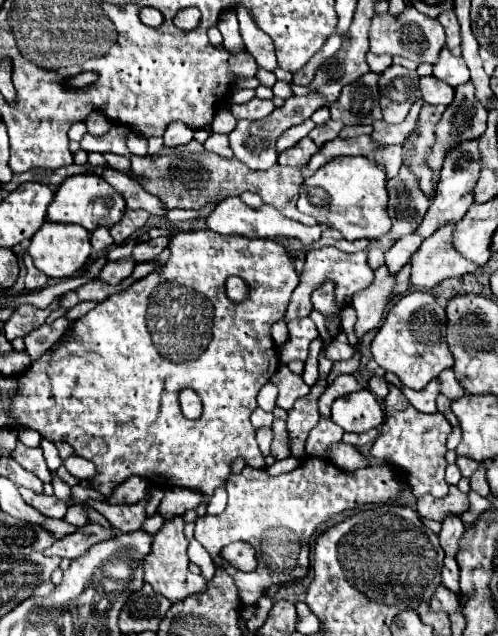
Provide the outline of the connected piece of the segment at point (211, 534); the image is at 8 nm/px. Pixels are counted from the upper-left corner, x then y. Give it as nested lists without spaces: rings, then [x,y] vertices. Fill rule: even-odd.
[[[304,457],[298,469],[278,477],[270,477],[266,471],[244,467],[240,473],[230,473],[226,481],[226,509],[220,515],[200,517],[196,521],[194,537],[206,547],[212,559],[232,575],[242,603],[252,605],[264,595],[268,587],[288,585],[308,573],[310,537],[322,521],[346,509],[394,501],[400,487],[400,477],[396,471],[392,471],[392,467],[384,467],[384,463],[356,471],[342,471],[328,459]],[[232,541],[248,541],[256,549],[256,571],[244,573],[220,557],[220,549]]]

